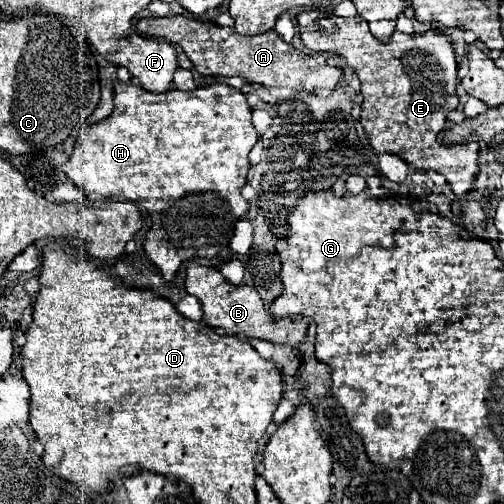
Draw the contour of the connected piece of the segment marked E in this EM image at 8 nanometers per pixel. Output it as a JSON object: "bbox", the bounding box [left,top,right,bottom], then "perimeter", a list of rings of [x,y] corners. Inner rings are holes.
{"bbox":[299,12,479,196],"perimeter":[[[299,12],[299,30],[303,44],[313,52],[331,52],[343,56],[361,80],[363,112],[361,124],[377,154],[397,154],[419,172],[435,170],[443,174],[455,196],[465,196],[477,176],[479,144],[439,146],[437,132],[445,128],[447,114],[457,108],[457,60],[453,42],[447,34],[433,30],[421,36],[393,32],[387,44],[381,44],[365,22],[339,18],[331,12]]]}

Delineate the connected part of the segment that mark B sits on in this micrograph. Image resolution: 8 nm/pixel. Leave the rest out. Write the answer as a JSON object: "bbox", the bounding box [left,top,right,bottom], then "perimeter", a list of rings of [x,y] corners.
{"bbox":[185,262,307,348],"perimeter":[[[195,262],[187,268],[187,280],[185,280],[187,294],[199,298],[203,306],[203,320],[211,328],[221,328],[225,334],[231,336],[245,336],[247,340],[259,338],[281,346],[297,348],[301,342],[305,342],[307,324],[305,322],[293,322],[293,324],[281,324],[271,318],[271,314],[263,308],[263,302],[253,286],[233,286],[229,284],[219,270],[199,266]]]}

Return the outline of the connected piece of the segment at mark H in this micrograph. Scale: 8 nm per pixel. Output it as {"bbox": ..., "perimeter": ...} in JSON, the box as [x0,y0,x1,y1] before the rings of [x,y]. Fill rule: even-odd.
{"bbox":[63,84,257,282],"perimeter":[[[115,84],[115,110],[109,118],[93,124],[87,128],[87,132],[79,138],[71,158],[65,162],[63,172],[75,182],[75,186],[87,196],[87,200],[99,200],[99,198],[125,198],[125,200],[133,200],[141,210],[147,210],[149,218],[151,218],[151,230],[147,232],[147,240],[145,240],[145,252],[149,256],[149,260],[161,270],[163,278],[167,282],[171,282],[179,270],[179,266],[187,260],[197,260],[197,258],[213,258],[219,256],[221,252],[229,250],[229,240],[233,236],[235,224],[249,212],[249,204],[241,198],[241,188],[245,186],[245,178],[247,178],[247,170],[249,170],[249,152],[257,142],[257,132],[251,124],[251,108],[247,106],[245,94],[229,88],[227,84],[211,84],[205,88],[197,88],[195,92],[179,92],[179,90],[169,90],[161,96],[151,94],[147,90],[143,90],[141,86],[135,84]]]}

